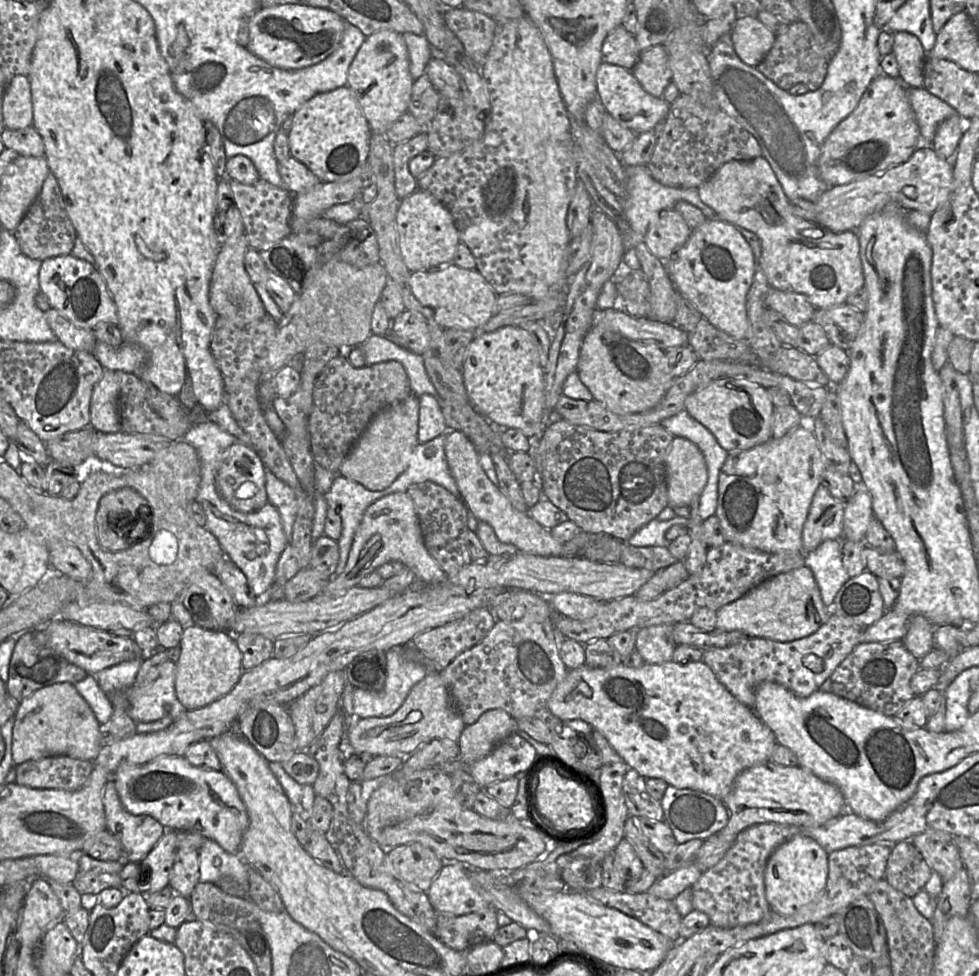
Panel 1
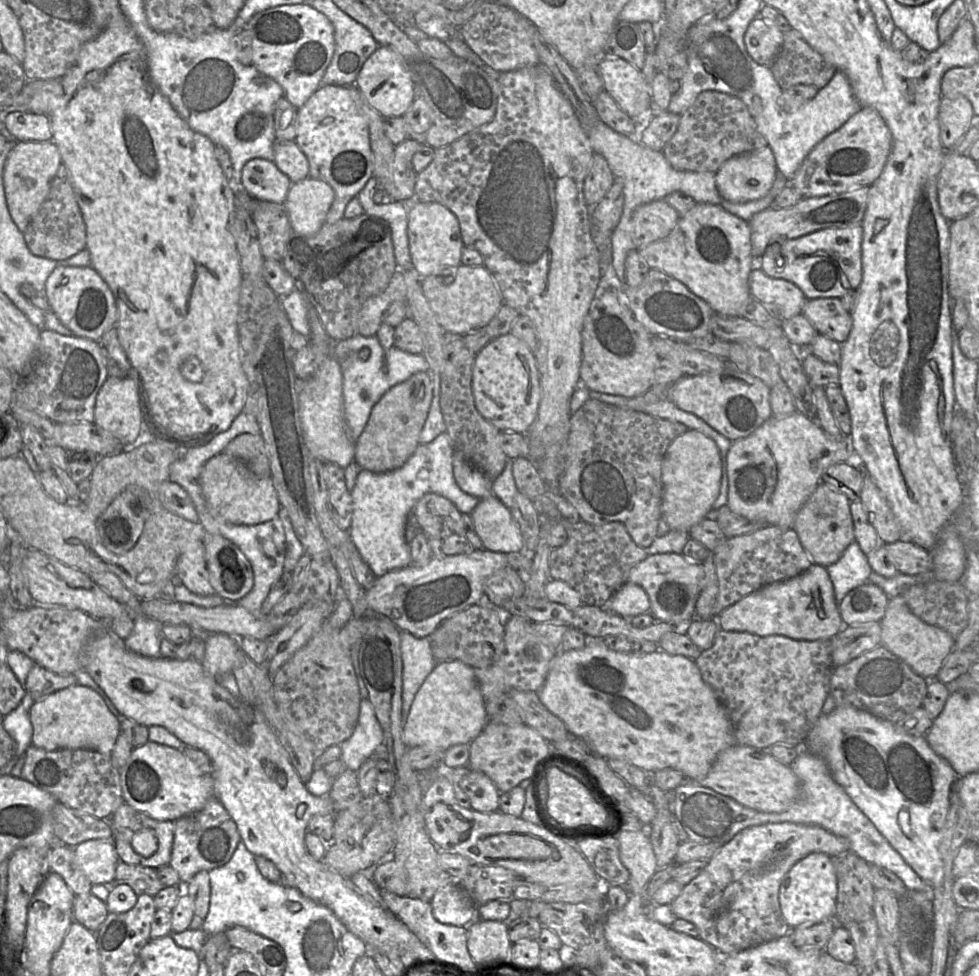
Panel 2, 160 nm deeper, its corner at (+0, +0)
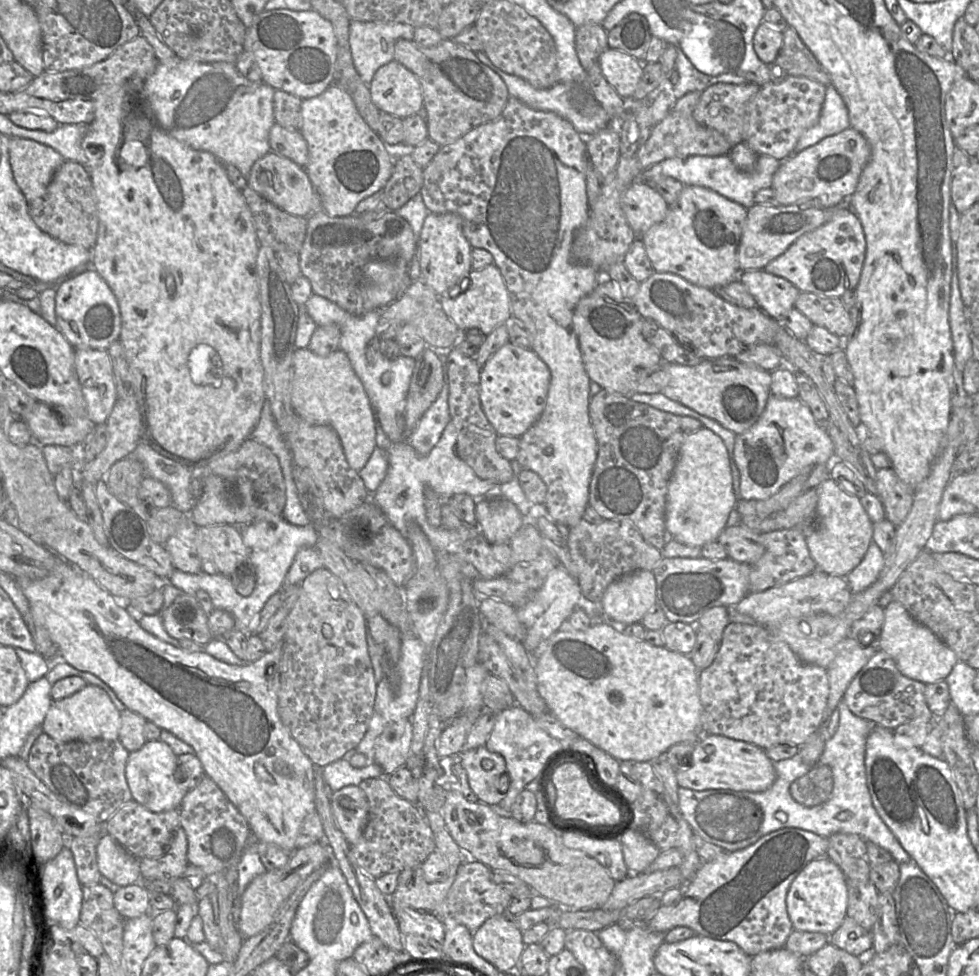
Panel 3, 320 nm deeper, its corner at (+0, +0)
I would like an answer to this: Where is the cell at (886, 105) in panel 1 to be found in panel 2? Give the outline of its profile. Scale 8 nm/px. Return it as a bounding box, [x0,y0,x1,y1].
[788,106,892,198]

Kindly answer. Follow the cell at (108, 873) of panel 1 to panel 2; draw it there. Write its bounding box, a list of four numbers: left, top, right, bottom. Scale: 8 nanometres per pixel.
[108,861,164,897]

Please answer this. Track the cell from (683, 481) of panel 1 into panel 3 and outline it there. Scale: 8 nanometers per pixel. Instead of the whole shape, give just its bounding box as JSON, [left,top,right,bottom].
[665,427,738,547]

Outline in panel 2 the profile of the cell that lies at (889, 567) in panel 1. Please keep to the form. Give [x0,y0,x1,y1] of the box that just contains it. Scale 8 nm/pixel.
[885,541,933,575]

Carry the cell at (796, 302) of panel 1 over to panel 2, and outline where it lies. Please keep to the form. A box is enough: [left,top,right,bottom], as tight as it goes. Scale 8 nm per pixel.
[749,267,806,321]

